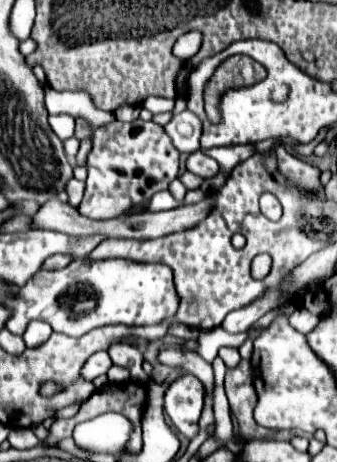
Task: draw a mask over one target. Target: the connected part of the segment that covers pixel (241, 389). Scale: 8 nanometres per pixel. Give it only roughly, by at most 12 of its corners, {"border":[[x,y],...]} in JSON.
{"border":[[249,360],[225,374],[225,394],[243,440],[273,432],[257,426]]}

